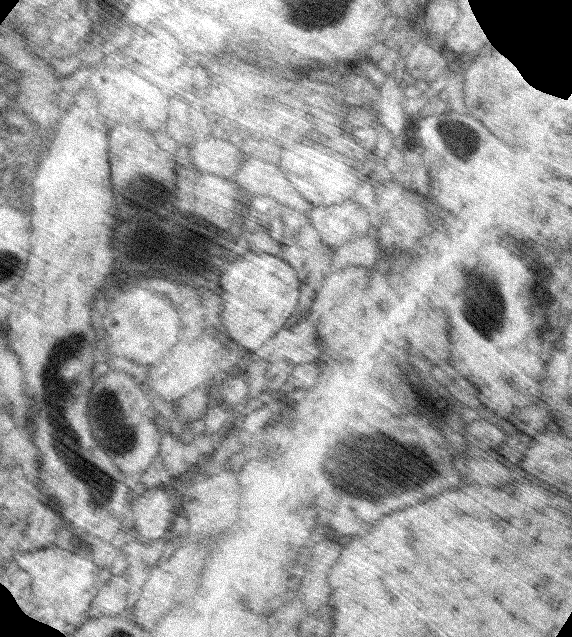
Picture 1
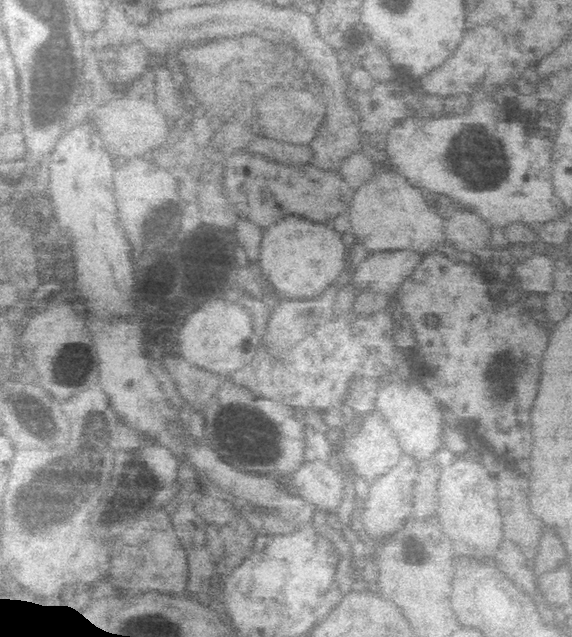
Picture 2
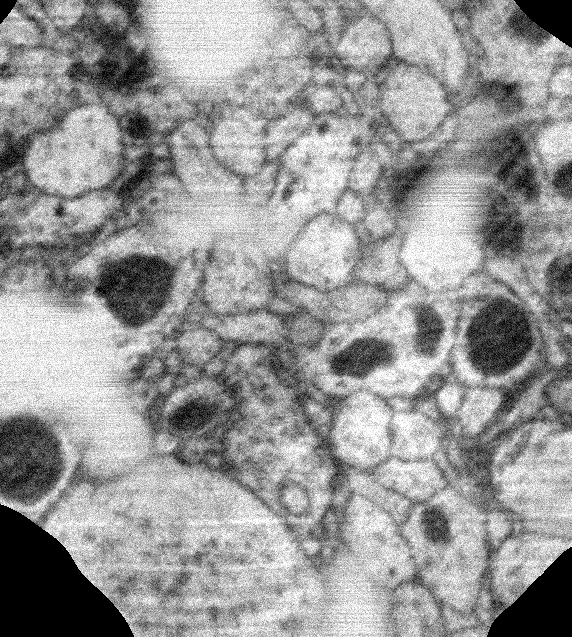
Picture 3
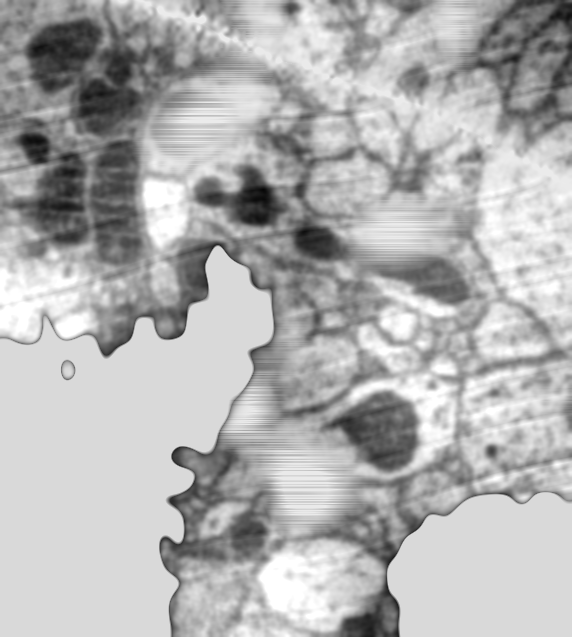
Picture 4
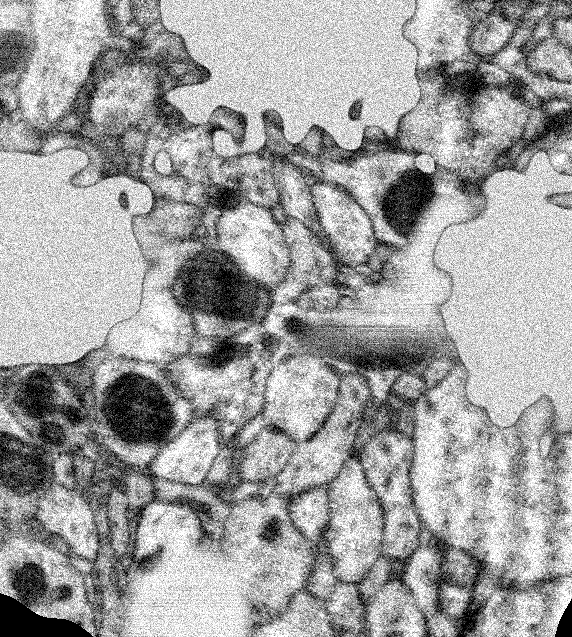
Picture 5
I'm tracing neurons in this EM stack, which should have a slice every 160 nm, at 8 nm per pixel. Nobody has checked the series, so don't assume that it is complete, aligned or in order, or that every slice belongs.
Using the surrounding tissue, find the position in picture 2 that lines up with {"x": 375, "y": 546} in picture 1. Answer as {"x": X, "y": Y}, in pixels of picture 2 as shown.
{"x": 549, "y": 459}

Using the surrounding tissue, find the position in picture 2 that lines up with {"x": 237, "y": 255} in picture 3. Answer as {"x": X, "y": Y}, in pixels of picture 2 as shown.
{"x": 370, "y": 183}

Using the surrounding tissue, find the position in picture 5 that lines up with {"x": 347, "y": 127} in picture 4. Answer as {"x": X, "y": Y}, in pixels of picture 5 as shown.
{"x": 269, "y": 480}

